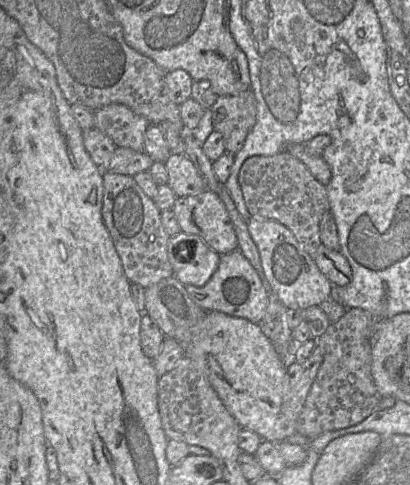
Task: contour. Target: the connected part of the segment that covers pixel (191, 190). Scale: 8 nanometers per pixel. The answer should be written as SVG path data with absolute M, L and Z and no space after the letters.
M172 153L164 162L168 173L167 185L176 197L195 195L206 190L206 184L192 161L183 153Z

